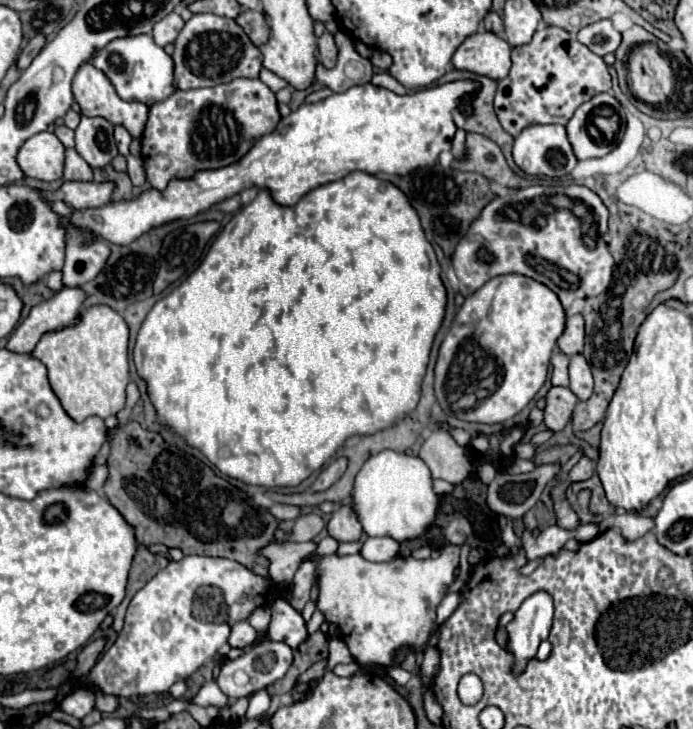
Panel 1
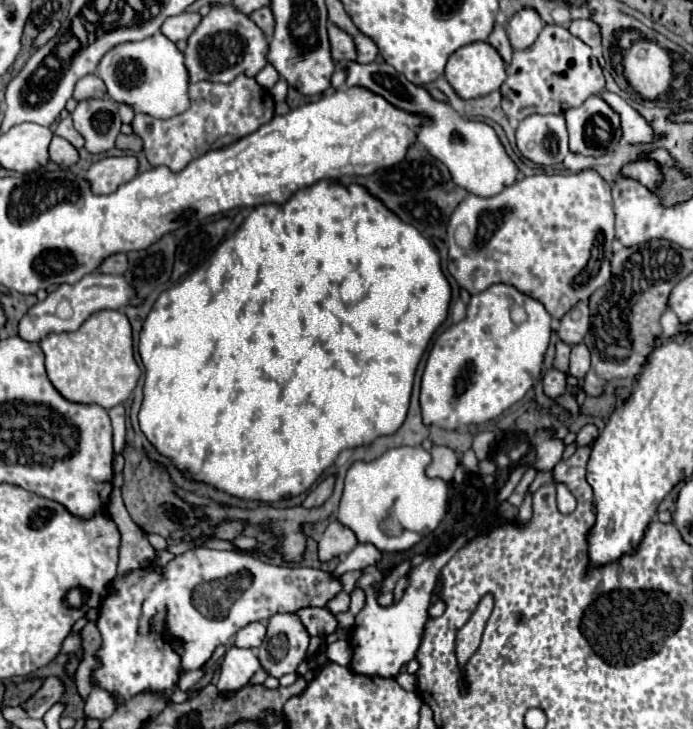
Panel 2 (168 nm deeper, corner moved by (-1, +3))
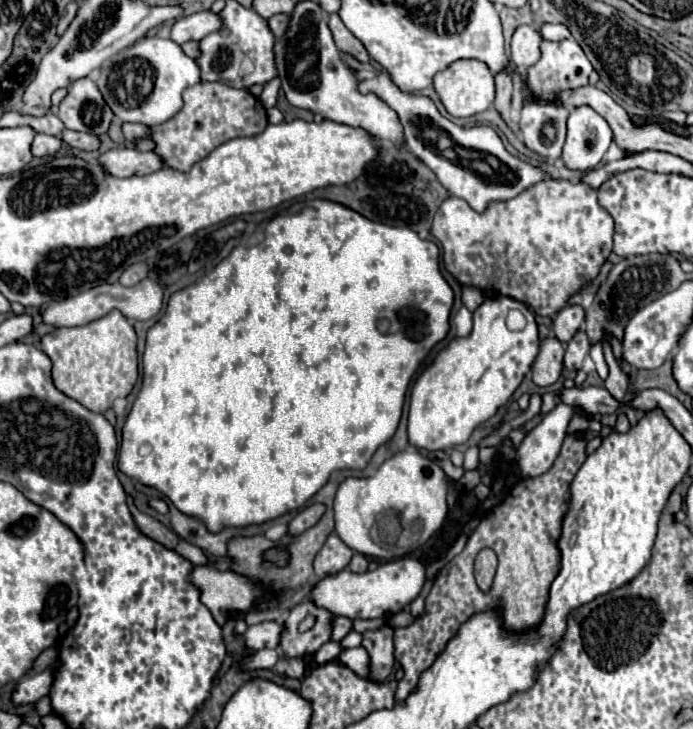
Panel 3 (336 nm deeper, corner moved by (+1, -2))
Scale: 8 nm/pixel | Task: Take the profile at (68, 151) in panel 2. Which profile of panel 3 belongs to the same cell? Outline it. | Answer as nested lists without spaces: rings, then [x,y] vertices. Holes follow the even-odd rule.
[[[37,134],[31,146],[33,156],[43,158],[43,156],[55,156],[57,150],[61,148],[61,140],[55,136],[45,136],[45,134]]]

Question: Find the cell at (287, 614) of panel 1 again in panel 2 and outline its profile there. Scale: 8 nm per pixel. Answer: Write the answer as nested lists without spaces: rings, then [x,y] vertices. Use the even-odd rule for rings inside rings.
[[[307,607],[297,611],[297,615],[303,619],[303,625],[311,635],[331,635],[337,631],[337,617],[327,607]]]

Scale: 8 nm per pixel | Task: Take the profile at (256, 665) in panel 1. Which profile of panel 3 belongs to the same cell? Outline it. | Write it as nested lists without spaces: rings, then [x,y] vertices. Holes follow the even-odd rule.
[[[307,600],[291,608],[279,644],[283,658],[303,658],[305,654],[317,652],[325,642],[331,640],[331,618],[333,618],[331,612],[317,608]],[[307,614],[315,616],[315,624],[307,632],[299,632],[299,624]]]

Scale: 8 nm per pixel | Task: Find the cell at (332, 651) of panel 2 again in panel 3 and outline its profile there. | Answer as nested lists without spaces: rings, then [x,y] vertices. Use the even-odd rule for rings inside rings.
[[[361,646],[351,648],[351,650],[343,650],[339,654],[339,662],[345,664],[347,668],[351,668],[361,678],[367,678],[367,674],[369,674],[369,654]]]

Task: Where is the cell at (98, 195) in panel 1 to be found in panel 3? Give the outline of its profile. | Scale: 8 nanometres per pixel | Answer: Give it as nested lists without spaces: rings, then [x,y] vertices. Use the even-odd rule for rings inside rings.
[[[117,148],[99,156],[101,168],[115,178],[129,178],[155,172],[163,168],[163,162],[155,152],[139,152],[137,148]]]

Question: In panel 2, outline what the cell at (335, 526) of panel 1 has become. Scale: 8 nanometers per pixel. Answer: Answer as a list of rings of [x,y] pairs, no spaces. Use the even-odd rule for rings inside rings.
[[[331,521],[319,541],[319,561],[331,561],[335,557],[347,555],[355,545],[355,533],[343,527],[339,521]]]

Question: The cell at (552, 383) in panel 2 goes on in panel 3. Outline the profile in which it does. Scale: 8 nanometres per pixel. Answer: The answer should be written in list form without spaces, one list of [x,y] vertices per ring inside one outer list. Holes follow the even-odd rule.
[[[555,336],[541,342],[541,350],[533,362],[533,382],[537,386],[551,386],[563,372],[563,346]]]

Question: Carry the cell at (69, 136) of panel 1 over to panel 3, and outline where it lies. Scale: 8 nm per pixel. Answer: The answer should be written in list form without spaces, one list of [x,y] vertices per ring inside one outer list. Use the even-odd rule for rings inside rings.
[[[63,130],[61,134],[61,140],[67,142],[71,148],[77,148],[77,150],[95,150],[99,146],[99,138],[97,136],[91,136],[91,134],[85,134],[85,132],[73,132],[73,130]]]

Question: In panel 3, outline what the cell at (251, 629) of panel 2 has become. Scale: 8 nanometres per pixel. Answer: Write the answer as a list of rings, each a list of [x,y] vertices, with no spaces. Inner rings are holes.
[[[261,622],[261,624],[249,626],[245,632],[245,646],[251,650],[277,648],[279,634],[281,634],[281,626],[275,622]]]

